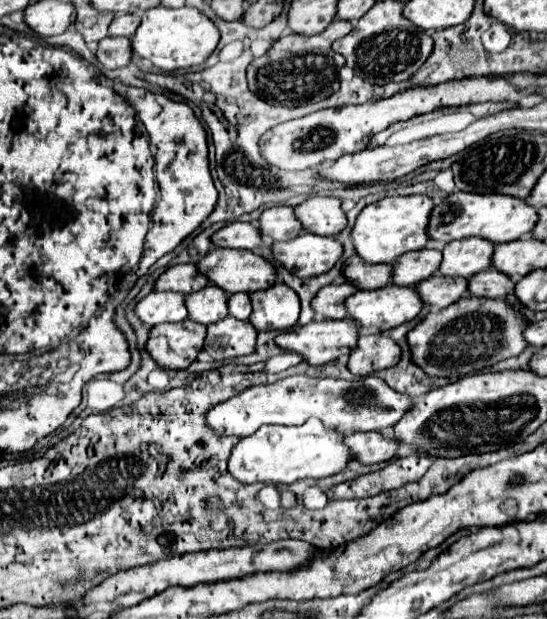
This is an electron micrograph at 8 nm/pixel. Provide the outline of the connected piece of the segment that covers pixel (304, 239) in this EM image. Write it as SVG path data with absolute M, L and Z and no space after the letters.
M301 233L283 243L273 243L273 257L297 277L315 277L327 273L343 255L343 247L333 237Z

